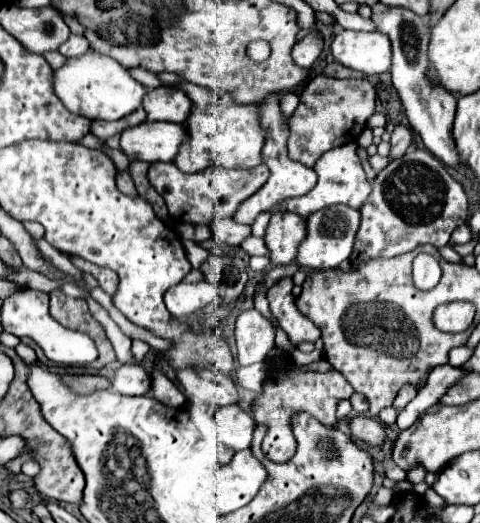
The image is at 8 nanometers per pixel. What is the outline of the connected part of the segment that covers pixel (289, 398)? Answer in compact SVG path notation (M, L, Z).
M280 356L278 360L268 360L266 362L266 380L262 386L262 392L252 400L252 414L256 424L264 424L268 428L266 438L262 442L262 450L270 460L282 463L290 460L287 457L287 447L292 450L293 432L290 430L290 418L296 410L314 410L314 416L320 423L327 427L334 428L338 418L336 418L336 406L342 400L350 400L354 394L354 388L338 370L328 370L328 372L306 372L300 370L292 358Z

